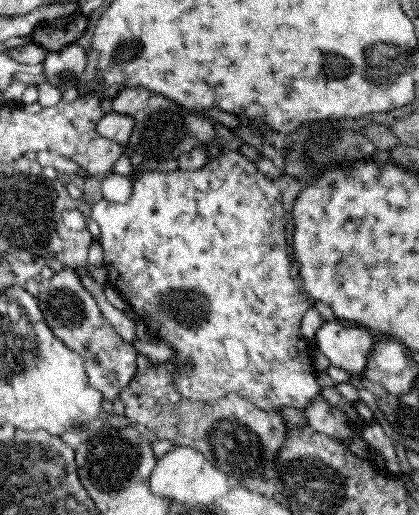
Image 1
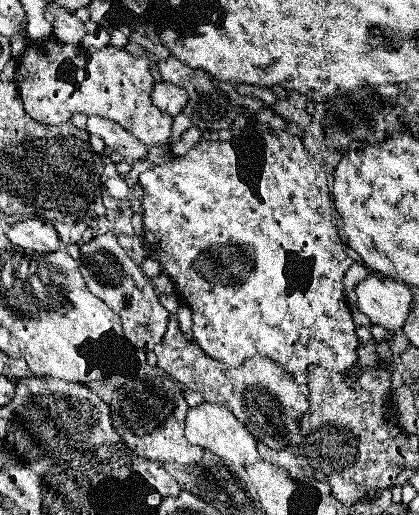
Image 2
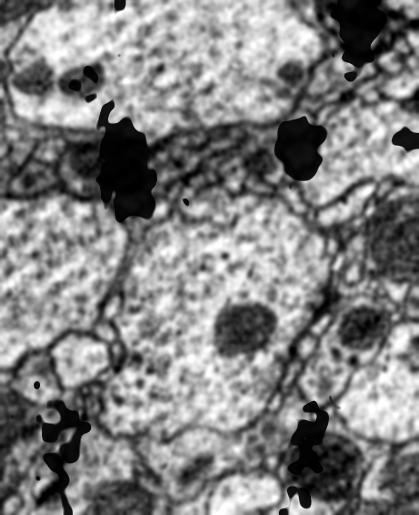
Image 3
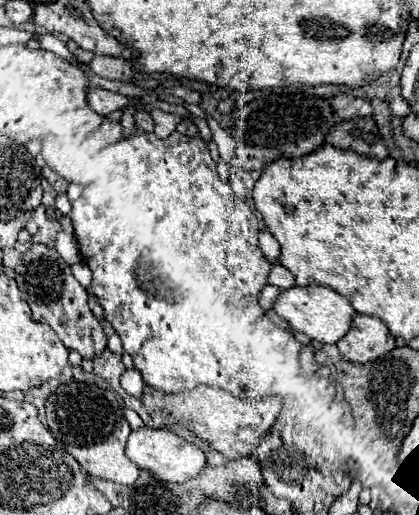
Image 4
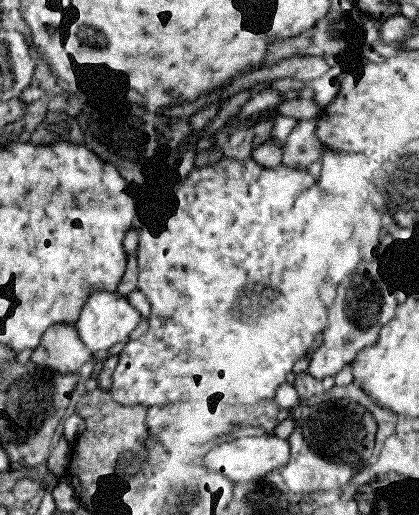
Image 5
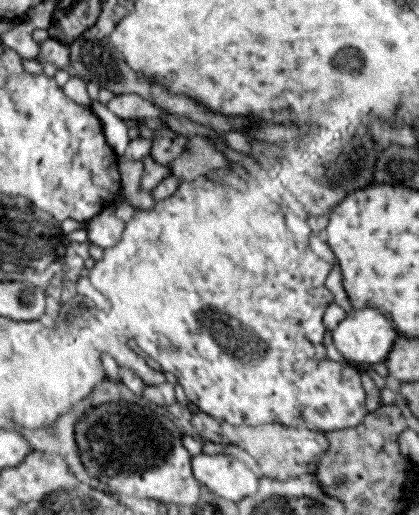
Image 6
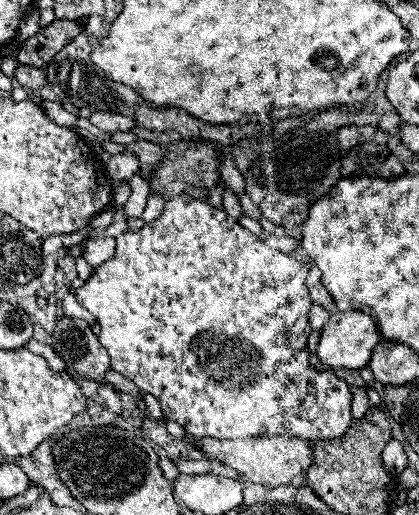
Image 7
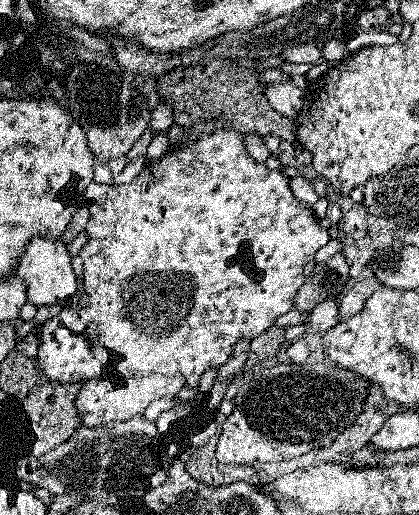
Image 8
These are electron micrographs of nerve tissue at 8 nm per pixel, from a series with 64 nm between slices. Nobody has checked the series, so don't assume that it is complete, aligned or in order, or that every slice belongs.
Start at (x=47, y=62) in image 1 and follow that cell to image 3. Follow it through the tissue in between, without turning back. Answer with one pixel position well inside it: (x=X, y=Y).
(x=335, y=69)

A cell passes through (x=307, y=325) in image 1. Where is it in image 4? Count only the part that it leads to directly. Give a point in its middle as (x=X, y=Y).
(x=282, y=279)

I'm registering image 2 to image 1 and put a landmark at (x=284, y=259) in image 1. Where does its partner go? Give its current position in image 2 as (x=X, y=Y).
(x=327, y=215)

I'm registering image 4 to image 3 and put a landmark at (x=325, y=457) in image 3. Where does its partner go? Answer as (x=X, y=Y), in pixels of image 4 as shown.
(x=85, y=410)

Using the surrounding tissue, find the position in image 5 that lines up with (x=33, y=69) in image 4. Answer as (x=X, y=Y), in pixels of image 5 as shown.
(x=381, y=81)

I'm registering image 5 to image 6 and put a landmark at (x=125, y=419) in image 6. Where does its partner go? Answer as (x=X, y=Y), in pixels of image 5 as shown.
(x=342, y=409)

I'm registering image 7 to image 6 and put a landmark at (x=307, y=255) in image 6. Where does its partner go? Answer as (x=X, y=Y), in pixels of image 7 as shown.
(x=283, y=264)

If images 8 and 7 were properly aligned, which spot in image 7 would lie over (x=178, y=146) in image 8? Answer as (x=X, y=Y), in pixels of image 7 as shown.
(x=214, y=212)

